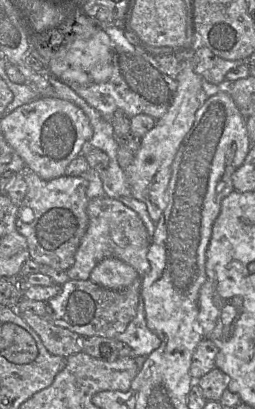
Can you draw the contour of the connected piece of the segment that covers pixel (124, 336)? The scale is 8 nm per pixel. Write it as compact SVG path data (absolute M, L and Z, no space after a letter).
M141 293L136 316L128 324L126 330L118 333L114 339L129 345L135 356L149 356L151 352L160 346L160 338L147 327Z

